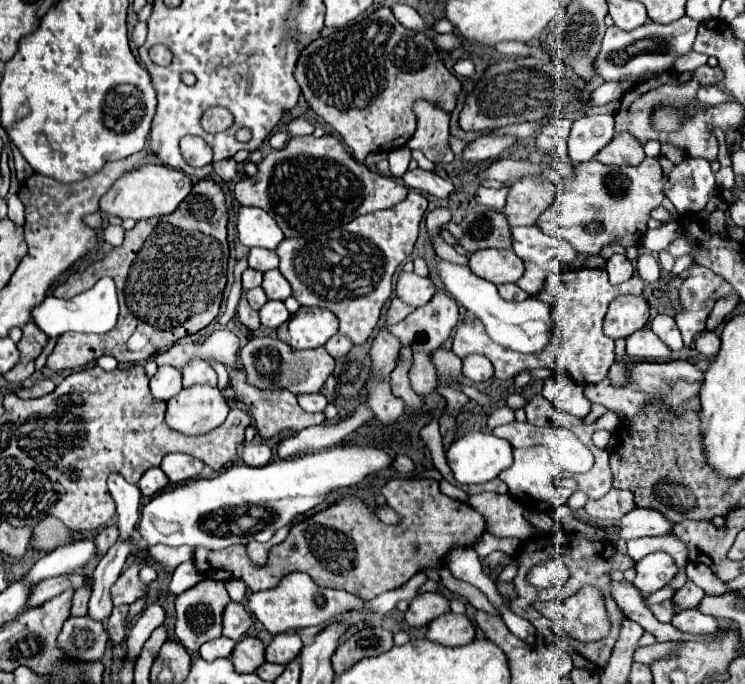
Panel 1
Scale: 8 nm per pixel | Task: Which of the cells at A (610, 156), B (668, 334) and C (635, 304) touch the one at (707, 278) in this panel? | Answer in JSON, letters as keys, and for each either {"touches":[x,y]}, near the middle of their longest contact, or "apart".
{"A":"apart","B":{"touches":[679,330]},"C":"apart"}

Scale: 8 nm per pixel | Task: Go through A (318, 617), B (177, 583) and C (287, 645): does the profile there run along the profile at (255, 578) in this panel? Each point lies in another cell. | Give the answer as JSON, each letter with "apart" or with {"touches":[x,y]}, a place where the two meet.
{"A":{"touches":[309,577]},"B":{"touches":[197,569]},"C":"apart"}

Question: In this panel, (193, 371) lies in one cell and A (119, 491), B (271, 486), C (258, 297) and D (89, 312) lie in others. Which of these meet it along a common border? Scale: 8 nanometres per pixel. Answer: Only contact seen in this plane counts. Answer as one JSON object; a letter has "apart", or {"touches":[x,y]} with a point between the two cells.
{"A":"apart","B":"apart","C":"apart","D":"apart"}

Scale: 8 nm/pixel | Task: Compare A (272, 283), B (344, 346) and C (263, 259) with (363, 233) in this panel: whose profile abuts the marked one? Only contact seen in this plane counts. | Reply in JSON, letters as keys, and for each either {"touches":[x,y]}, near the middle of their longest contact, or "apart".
{"A":{"touches":[286,280]},"B":{"touches":[347,335]},"C":{"touches":[278,258]}}

